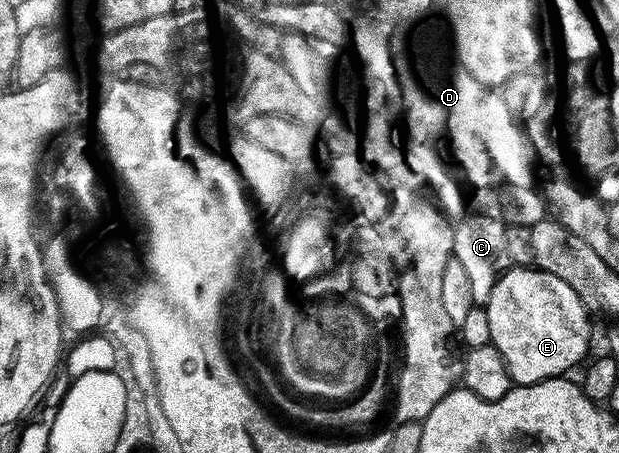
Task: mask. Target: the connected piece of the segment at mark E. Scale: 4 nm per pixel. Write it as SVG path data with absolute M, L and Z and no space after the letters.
M508 268L495 280L485 308L489 321L490 344L494 345L501 355L515 385L532 385L550 377L570 374L570 369L588 356L592 318L573 287L569 287L569 283L564 283L562 279L557 279L557 275L549 275L540 269Z

